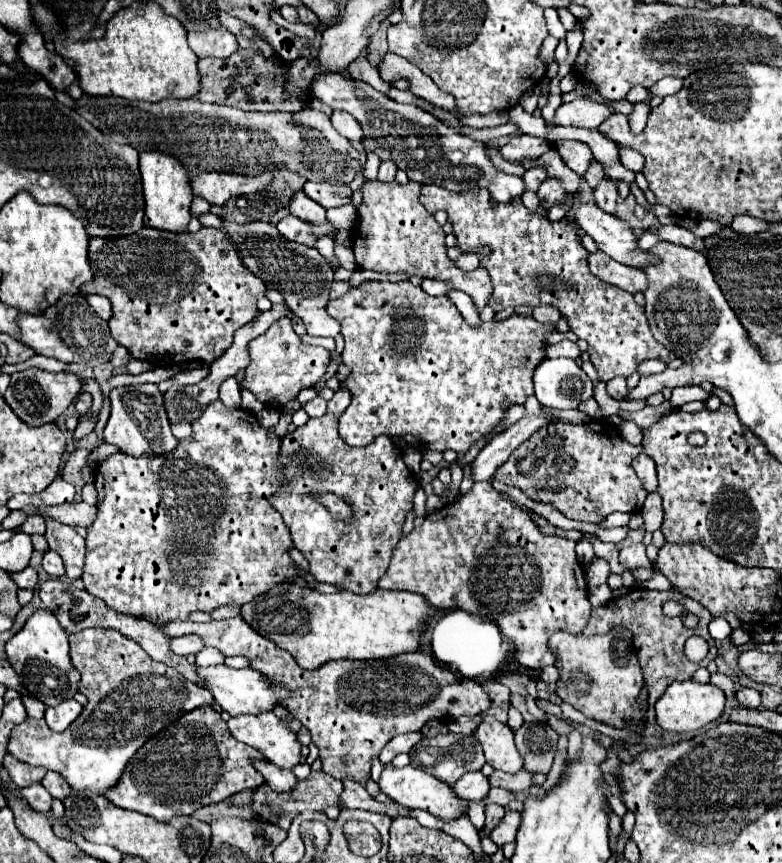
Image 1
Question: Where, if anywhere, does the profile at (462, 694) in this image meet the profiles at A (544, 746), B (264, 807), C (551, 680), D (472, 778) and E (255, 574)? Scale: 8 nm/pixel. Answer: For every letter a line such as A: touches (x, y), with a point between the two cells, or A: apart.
A: apart
B: touches (330, 775)
C: apart
D: apart
E: touches (174, 621)

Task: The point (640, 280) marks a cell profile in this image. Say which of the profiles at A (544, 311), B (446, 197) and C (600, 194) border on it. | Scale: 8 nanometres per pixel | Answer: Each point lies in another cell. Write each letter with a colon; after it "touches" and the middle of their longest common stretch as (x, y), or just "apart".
A: apart
B: touches (603, 280)
C: apart

